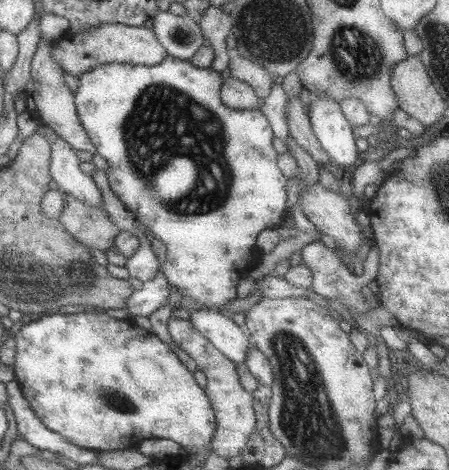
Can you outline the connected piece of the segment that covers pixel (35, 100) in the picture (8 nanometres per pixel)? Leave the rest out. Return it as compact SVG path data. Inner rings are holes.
M43 38L40 39L38 48L33 54L29 79L23 88L25 97L28 100L26 103L26 111L37 122L48 125L54 129L56 134L62 137L63 140L66 140L75 151L85 151L94 155L97 153L97 149L92 145L88 134L85 132L85 128L80 122L75 105L74 93L72 93L66 83L64 83L65 70L52 56L54 43L55 42Z

